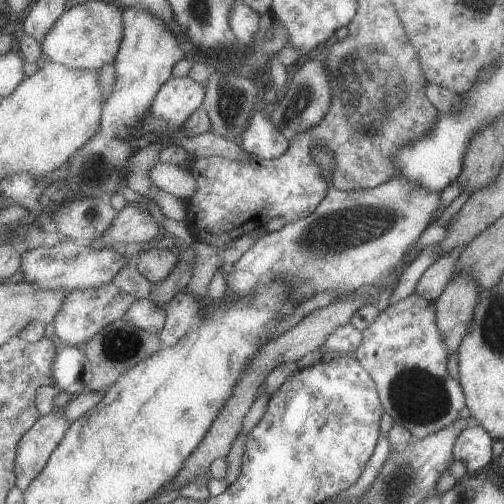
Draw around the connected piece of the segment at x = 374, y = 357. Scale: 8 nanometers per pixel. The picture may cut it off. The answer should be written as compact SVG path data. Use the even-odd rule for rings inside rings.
M416 292L406 300L389 305L376 322L363 331L364 342L353 356L373 376L385 410L397 425L407 428L414 438L439 433L463 416L468 407L463 386L447 370L450 353L436 322L436 304Z

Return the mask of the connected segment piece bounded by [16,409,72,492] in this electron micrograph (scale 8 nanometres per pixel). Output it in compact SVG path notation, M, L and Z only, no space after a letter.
M62 409L54 410L40 416L40 421L24 435L16 459L16 486L22 492L41 475L71 426Z

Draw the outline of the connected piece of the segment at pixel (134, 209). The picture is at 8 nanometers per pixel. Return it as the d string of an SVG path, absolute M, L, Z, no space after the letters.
M127 203L118 212L114 226L109 228L102 241L106 241L107 248L120 248L125 244L139 244L149 242L164 235L164 231L157 220L139 205Z

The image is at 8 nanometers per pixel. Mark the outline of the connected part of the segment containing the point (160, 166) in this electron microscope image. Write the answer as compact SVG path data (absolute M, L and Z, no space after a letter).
M160 161L152 170L151 178L157 187L172 193L185 202L197 195L198 183L191 170Z

